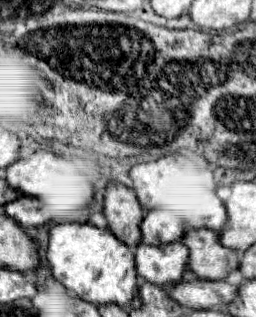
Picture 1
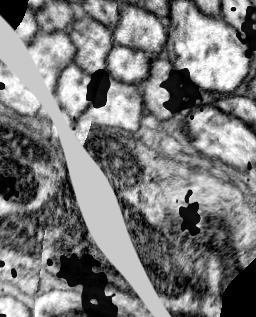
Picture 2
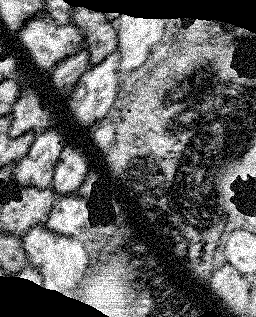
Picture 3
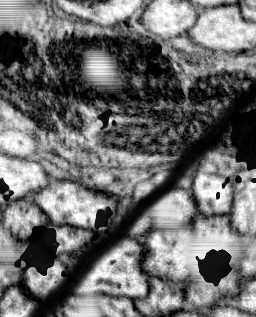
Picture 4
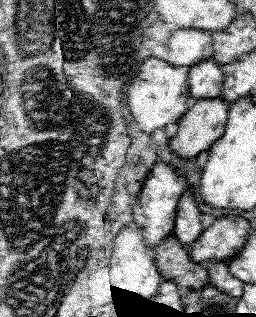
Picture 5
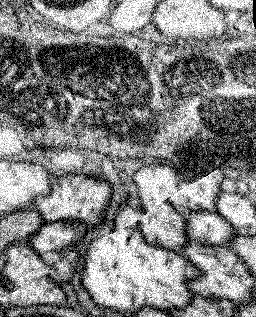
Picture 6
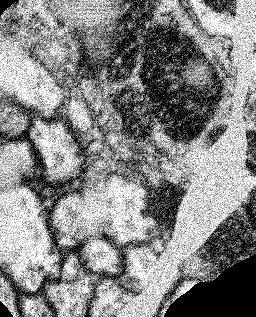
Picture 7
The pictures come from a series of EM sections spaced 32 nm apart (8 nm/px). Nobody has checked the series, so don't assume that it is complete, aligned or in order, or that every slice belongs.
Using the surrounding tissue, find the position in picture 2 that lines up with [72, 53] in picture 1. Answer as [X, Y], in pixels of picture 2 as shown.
[150, 258]

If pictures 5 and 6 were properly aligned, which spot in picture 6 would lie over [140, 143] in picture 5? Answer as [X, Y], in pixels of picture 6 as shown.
[123, 169]

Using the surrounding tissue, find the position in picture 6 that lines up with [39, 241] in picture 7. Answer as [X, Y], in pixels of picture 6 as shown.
[153, 261]

